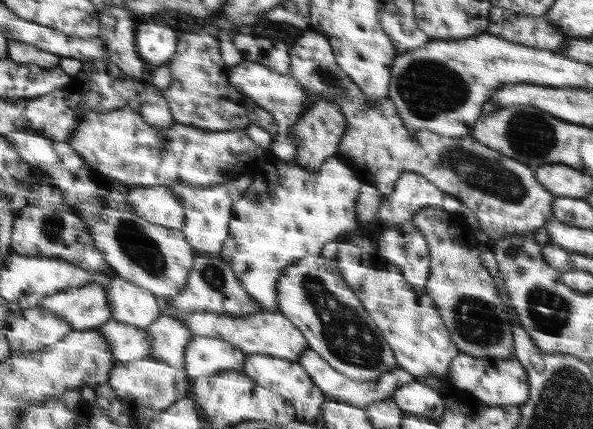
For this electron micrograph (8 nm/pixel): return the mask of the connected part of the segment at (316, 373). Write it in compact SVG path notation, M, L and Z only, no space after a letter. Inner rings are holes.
M306 348L306 352L296 361L298 364L303 365L304 370L311 376L312 382L324 392L327 398L344 401L364 410L372 403L390 399L398 388L416 380L416 377L411 372L396 367L394 370L380 375L378 379L371 381L355 381L344 373L336 370L332 364L329 364L327 360L324 360L322 356L319 356L318 353L313 352L310 348Z

